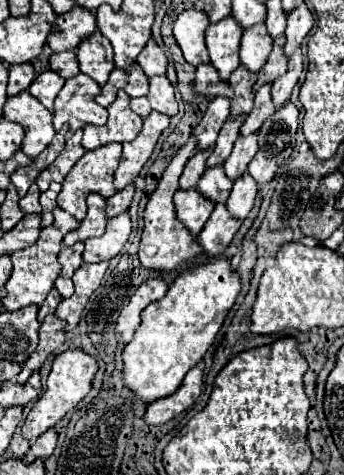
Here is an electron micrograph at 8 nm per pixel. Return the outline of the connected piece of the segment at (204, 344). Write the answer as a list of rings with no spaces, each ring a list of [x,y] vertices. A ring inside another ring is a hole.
[[[224,258],[184,270],[172,282],[166,296],[142,312],[142,324],[122,352],[124,386],[146,404],[176,392],[186,372],[204,358],[214,342],[238,292],[240,278],[230,270],[230,262]]]

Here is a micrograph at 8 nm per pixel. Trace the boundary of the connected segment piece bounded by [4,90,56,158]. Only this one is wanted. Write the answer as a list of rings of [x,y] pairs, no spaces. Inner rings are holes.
[[[30,92],[16,94],[4,104],[4,118],[20,124],[26,132],[22,140],[22,152],[36,158],[54,138],[52,112],[48,112]]]

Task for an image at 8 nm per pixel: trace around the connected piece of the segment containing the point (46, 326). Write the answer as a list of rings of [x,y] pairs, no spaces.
[[[48,314],[40,326],[40,342],[38,342],[34,354],[30,354],[30,358],[24,362],[24,366],[18,374],[18,382],[26,382],[30,378],[30,374],[46,362],[48,354],[52,354],[64,342],[64,338],[66,338],[66,334],[64,334],[62,320],[56,318],[54,314]]]

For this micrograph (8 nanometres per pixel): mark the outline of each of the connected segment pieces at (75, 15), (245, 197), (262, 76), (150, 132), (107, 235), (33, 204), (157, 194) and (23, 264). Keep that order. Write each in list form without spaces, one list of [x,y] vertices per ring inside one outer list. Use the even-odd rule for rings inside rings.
[[[74,6],[70,12],[60,14],[56,18],[52,32],[48,34],[48,46],[52,48],[52,52],[76,50],[82,38],[90,36],[94,30],[96,30],[96,16],[82,6]]]
[[[242,174],[236,182],[234,182],[234,188],[230,192],[230,198],[226,202],[226,208],[228,212],[238,218],[238,220],[244,220],[248,216],[248,212],[252,210],[254,206],[254,198],[256,198],[256,192],[258,192],[258,184],[254,182],[254,178],[250,174]]]
[[[282,36],[282,38],[278,38],[278,40],[274,40],[272,54],[270,54],[268,62],[264,64],[264,68],[258,72],[258,80],[256,80],[256,84],[252,86],[252,92],[256,92],[256,90],[258,90],[260,86],[264,86],[264,84],[274,82],[278,76],[286,74],[286,64],[288,64],[288,58],[284,56],[282,48],[284,48],[284,36]]]
[[[150,112],[144,118],[144,126],[138,134],[138,138],[134,138],[132,142],[124,142],[124,150],[122,150],[122,158],[120,158],[120,166],[114,174],[114,186],[116,190],[122,190],[126,184],[130,184],[142,170],[142,166],[148,162],[162,130],[170,124],[170,118],[166,114],[158,114],[158,112]]]
[[[122,212],[114,218],[108,220],[106,224],[106,232],[98,238],[88,238],[84,242],[84,262],[102,262],[102,260],[110,260],[114,258],[122,246],[126,244],[128,236],[132,232],[132,222],[128,212]]]
[[[32,184],[30,190],[28,190],[28,194],[24,198],[20,198],[20,208],[22,208],[24,214],[30,214],[30,212],[38,212],[40,214],[42,208],[40,208],[38,196],[40,196],[40,190],[38,190],[36,184]]]
[[[190,138],[184,148],[174,156],[174,160],[168,164],[168,168],[164,170],[156,190],[152,192],[146,210],[144,210],[144,232],[142,232],[142,240],[140,240],[140,264],[148,270],[156,270],[156,272],[172,272],[176,270],[180,264],[190,262],[194,256],[198,256],[202,252],[202,248],[198,246],[196,238],[190,236],[190,232],[178,222],[176,212],[174,212],[174,204],[172,204],[172,196],[178,190],[178,178],[188,162],[188,158],[194,152],[194,138]]]
[[[54,208],[54,224],[42,228],[40,238],[32,246],[16,250],[10,256],[12,264],[14,264],[14,270],[12,270],[12,274],[10,274],[8,282],[6,282],[6,296],[2,298],[2,304],[4,304],[6,310],[18,310],[18,308],[30,306],[30,304],[40,306],[44,302],[44,298],[48,296],[48,292],[54,286],[54,280],[60,274],[60,264],[58,264],[56,256],[58,256],[58,252],[62,248],[62,238],[64,238],[66,232],[76,230],[78,226],[80,226],[80,222],[72,214],[62,212],[60,208]]]

